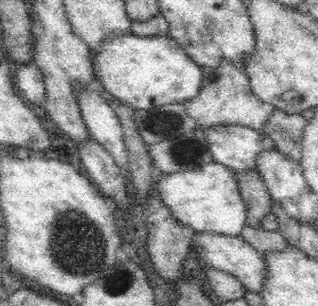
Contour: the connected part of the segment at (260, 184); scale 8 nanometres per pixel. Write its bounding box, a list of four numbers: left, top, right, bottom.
[229,167,271,229]

